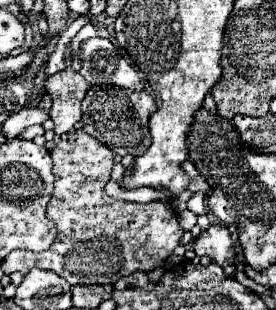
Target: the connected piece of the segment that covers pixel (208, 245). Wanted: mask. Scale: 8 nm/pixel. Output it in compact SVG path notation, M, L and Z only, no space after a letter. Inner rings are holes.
M223 224L209 226L193 242L193 250L197 256L209 256L215 264L219 264L227 278L235 278L235 272L237 272L235 252L233 252L233 242L227 226Z

